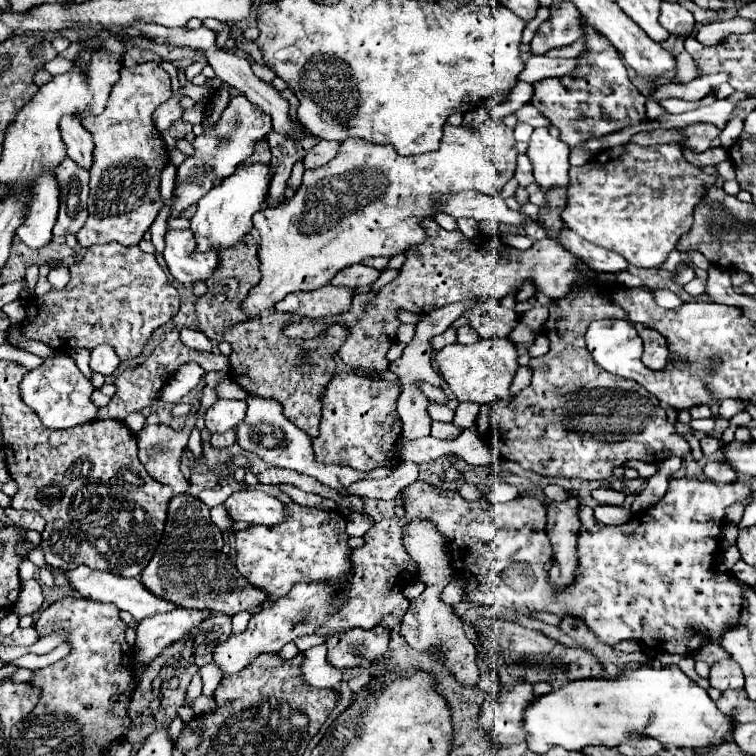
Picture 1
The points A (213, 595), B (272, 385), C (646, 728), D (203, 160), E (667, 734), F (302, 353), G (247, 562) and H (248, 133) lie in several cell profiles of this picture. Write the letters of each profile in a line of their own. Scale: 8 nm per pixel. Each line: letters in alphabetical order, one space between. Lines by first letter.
A
B F
C E
D H
G

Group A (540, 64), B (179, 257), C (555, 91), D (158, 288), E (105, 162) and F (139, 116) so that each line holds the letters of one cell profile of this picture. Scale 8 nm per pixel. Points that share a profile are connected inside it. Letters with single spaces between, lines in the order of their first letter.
A
B
C
D
E F

